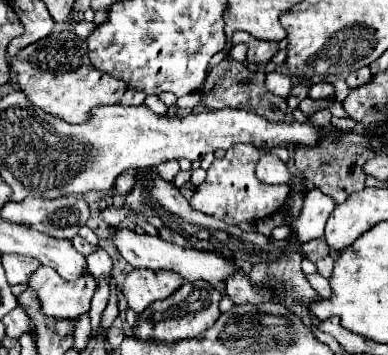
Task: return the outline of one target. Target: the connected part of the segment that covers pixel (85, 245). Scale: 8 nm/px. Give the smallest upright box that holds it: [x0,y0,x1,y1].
[72,235,99,257]

